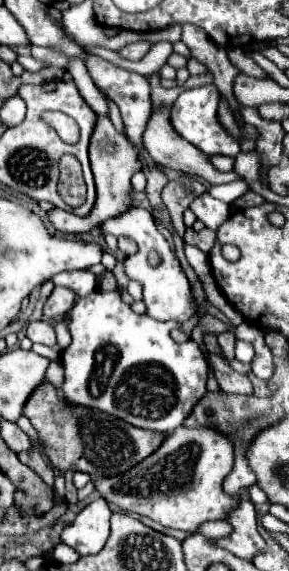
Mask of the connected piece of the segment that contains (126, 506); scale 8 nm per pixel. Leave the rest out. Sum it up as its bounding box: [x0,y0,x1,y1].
[93,427,237,533]

